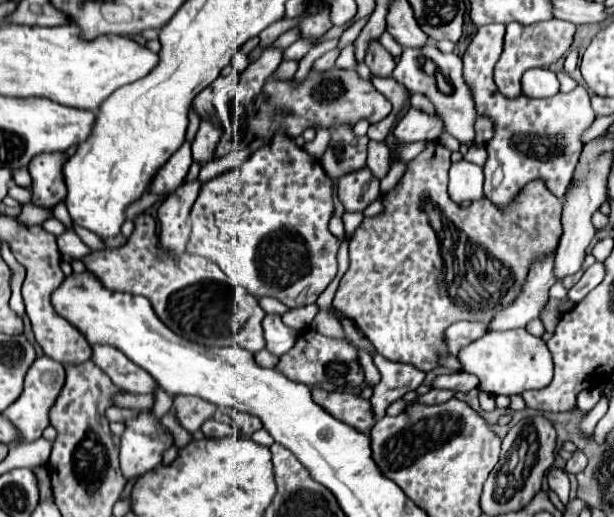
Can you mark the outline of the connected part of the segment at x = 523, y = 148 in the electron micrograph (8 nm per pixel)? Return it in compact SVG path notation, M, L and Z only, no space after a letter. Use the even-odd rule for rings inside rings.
M484 25L478 29L462 57L464 77L472 89L476 111L478 115L488 115L494 121L494 137L488 141L486 148L485 145L474 144L463 158L484 166L484 197L488 197L498 207L506 207L532 179L544 179L548 189L560 199L566 193L576 161L582 153L580 135L594 121L588 89L578 85L572 93L558 93L548 99L530 99L524 95L518 99L502 97L492 77L492 69L502 53L502 39L504 25ZM532 143L536 143L536 147L532 147Z

